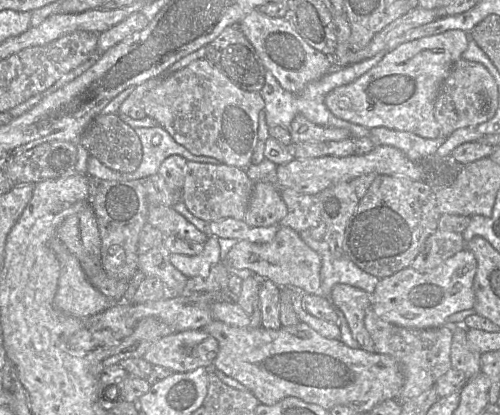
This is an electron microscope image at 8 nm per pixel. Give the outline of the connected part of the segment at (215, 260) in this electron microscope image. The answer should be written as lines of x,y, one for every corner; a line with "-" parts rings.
215,236
208,237
204,249
199,255
188,256
182,254
170,255
171,264
187,278
207,277
211,268
220,263
220,245

